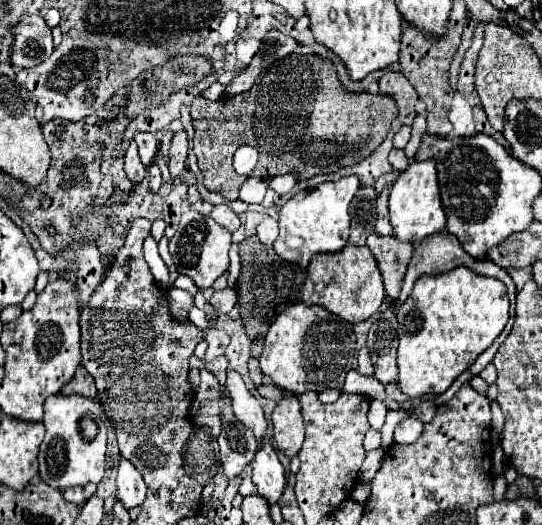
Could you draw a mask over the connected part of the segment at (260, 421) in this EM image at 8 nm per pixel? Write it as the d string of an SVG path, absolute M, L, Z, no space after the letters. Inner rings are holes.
M228 369L228 373L226 373L226 389L232 399L232 411L246 427L250 427L254 431L254 435L260 443L266 433L266 419L264 419L264 411L262 411L258 399L246 389L242 375L234 369Z

